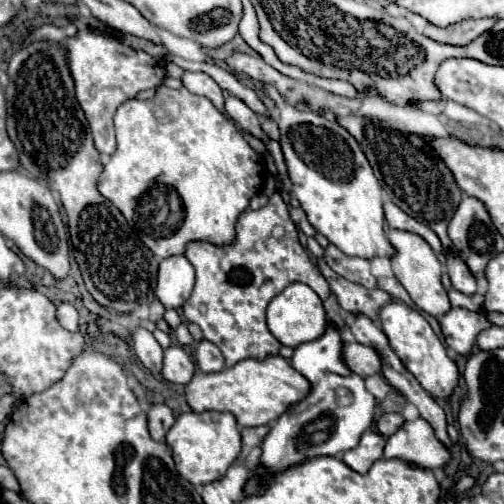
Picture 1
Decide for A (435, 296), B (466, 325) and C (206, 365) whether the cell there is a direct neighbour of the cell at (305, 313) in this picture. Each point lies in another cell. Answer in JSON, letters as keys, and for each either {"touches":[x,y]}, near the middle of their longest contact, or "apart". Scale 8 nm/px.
{"A":"apart","B":"apart","C":"apart"}

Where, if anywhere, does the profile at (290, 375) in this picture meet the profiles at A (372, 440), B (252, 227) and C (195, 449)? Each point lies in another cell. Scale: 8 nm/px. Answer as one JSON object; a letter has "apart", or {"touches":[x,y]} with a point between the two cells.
{"A":"apart","B":{"touches":[251,357]},"C":{"touches":[219,411]}}

